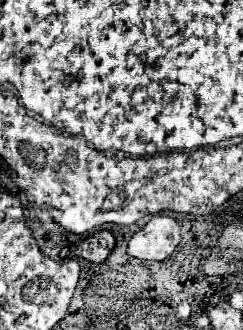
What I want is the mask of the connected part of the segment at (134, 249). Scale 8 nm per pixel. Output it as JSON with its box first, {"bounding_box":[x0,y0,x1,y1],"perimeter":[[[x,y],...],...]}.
{"bounding_box":[128,215,180,261],"perimeter":[[[156,215],[130,237],[128,255],[144,261],[164,261],[178,243],[180,223],[170,215]]]}

